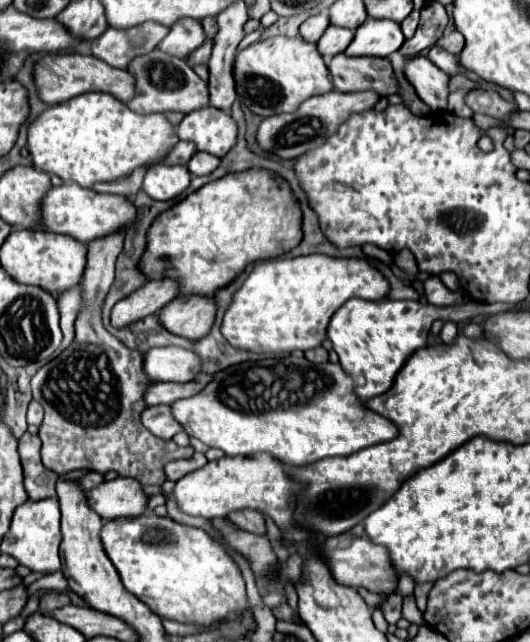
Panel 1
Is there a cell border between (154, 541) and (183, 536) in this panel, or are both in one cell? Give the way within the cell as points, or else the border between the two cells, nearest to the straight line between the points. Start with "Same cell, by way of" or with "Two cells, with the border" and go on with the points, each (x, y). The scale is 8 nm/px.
Same cell, by way of (169, 533)

